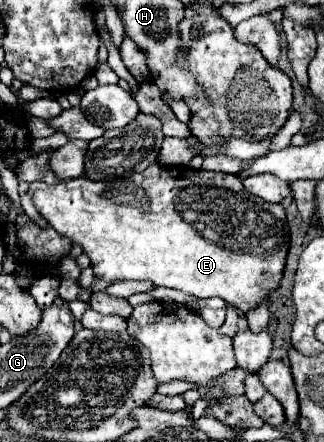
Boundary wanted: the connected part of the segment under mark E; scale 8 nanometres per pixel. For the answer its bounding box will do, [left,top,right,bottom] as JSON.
[28,162,288,314]

